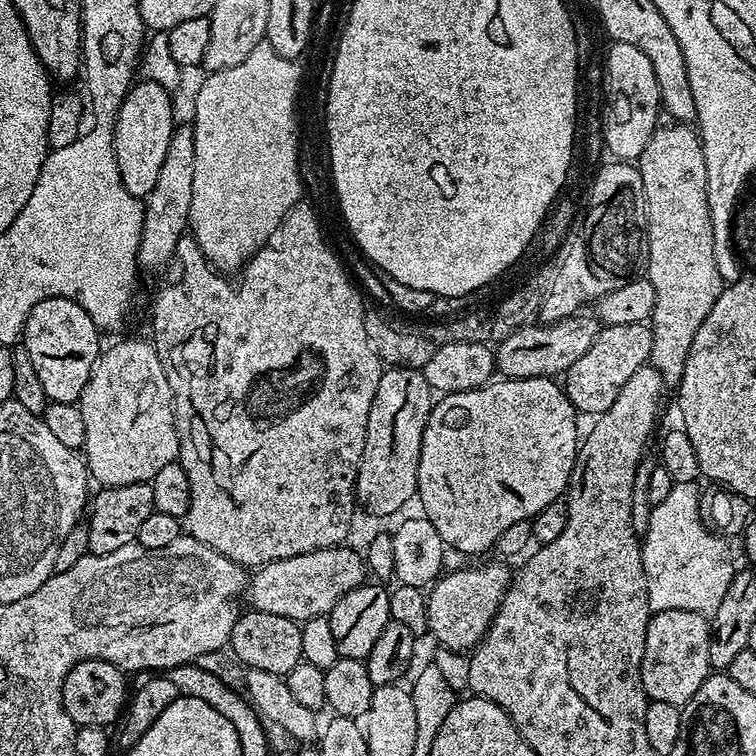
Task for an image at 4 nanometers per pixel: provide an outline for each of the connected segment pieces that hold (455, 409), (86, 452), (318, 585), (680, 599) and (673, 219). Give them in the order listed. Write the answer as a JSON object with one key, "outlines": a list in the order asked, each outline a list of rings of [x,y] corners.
{"outlines":[[[[535,376],[525,380],[513,380],[511,378],[496,378],[474,390],[465,392],[450,392],[441,395],[432,405],[432,413],[426,422],[426,430],[422,434],[422,450],[418,462],[418,501],[424,507],[423,515],[438,530],[438,534],[444,539],[445,545],[456,552],[484,552],[495,549],[498,538],[514,526],[514,522],[523,520],[531,521],[550,502],[561,499],[568,491],[568,483],[572,477],[572,471],[576,465],[576,453],[578,451],[578,435],[576,436],[576,419],[578,413],[573,404],[568,401],[563,387],[555,379],[546,376]]],[[[147,339],[120,340],[101,351],[78,401],[86,426],[82,459],[97,485],[147,484],[162,466],[177,463],[180,439],[172,402],[166,370]]],[[[348,547],[323,548],[310,554],[295,555],[294,558],[282,558],[260,565],[258,570],[251,573],[246,585],[247,607],[297,622],[327,615],[342,594],[365,583],[368,576],[363,555]]],[[[678,482],[672,485],[670,495],[664,501],[652,505],[650,522],[642,533],[640,553],[646,574],[648,605],[653,612],[690,610],[715,614],[718,606],[722,606],[722,598],[726,598],[726,590],[730,590],[734,567],[732,568],[732,556],[728,553],[729,541],[725,537],[717,536],[700,516],[701,491],[699,483]]],[[[668,122],[668,125],[657,127],[656,133],[646,142],[646,150],[642,150],[638,161],[640,177],[642,178],[642,190],[644,191],[644,207],[646,209],[646,278],[654,286],[654,308],[650,327],[652,330],[652,349],[648,355],[650,366],[658,370],[662,382],[666,386],[679,385],[682,374],[686,370],[686,358],[690,354],[690,346],[694,342],[694,334],[698,334],[698,326],[706,322],[706,314],[718,302],[718,298],[723,294],[726,282],[722,274],[718,274],[718,262],[714,262],[714,226],[710,226],[710,206],[706,198],[706,158],[702,154],[700,138],[695,127],[689,126],[684,122]]]]}

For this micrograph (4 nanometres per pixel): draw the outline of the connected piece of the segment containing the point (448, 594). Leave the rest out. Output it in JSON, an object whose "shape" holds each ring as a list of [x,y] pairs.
{"shape":[[[480,564],[477,568],[450,572],[441,575],[427,593],[428,632],[437,645],[463,653],[475,649],[486,634],[508,585],[512,583],[513,573],[508,572],[504,564]]]}

